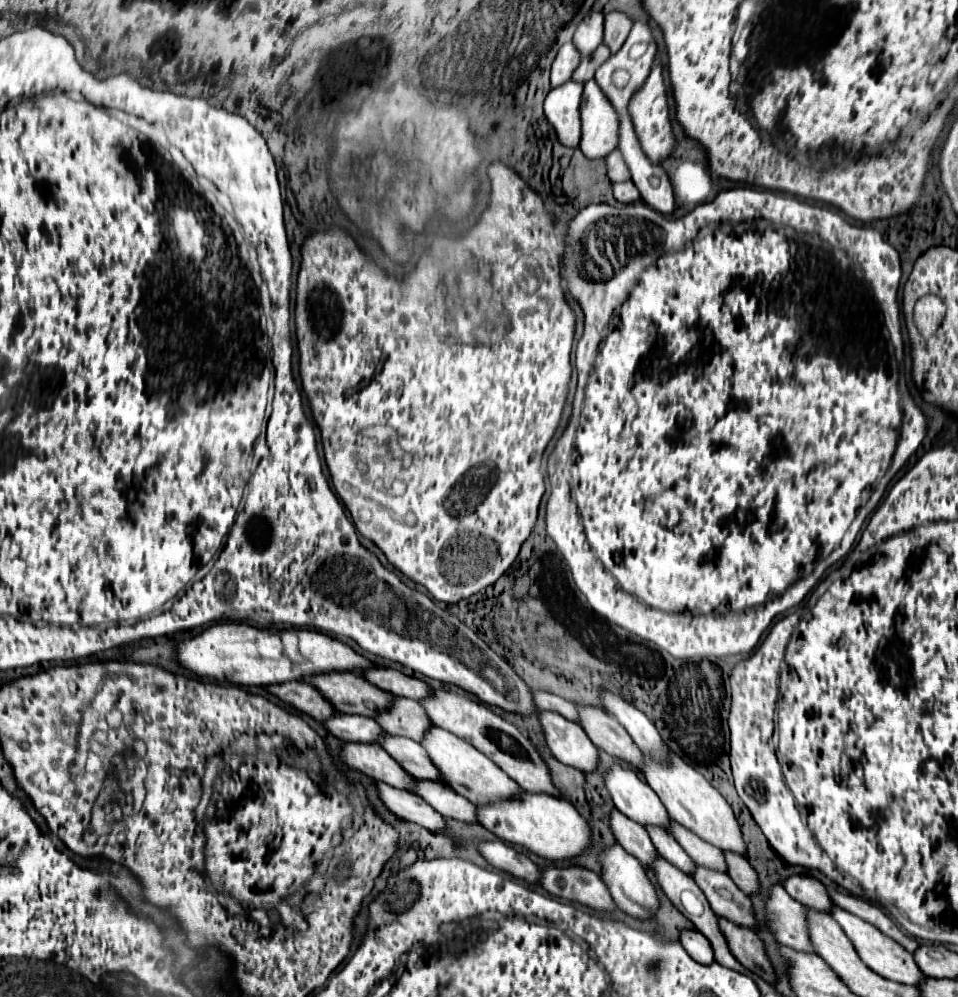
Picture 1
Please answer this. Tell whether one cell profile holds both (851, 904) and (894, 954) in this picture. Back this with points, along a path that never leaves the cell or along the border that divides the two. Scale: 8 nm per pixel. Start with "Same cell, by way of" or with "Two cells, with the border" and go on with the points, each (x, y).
Two cells, with the border (834, 905), (874, 925), (883, 935), (887, 935), (893, 941), (897, 941), (908, 952), (914, 954)

